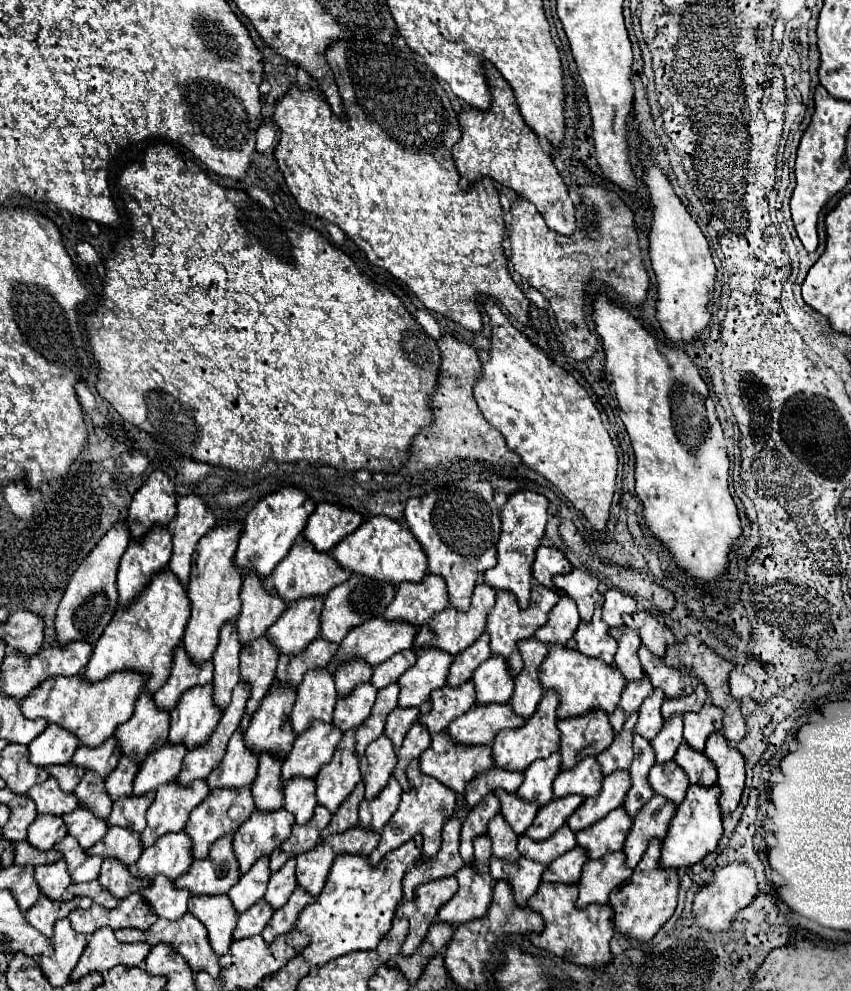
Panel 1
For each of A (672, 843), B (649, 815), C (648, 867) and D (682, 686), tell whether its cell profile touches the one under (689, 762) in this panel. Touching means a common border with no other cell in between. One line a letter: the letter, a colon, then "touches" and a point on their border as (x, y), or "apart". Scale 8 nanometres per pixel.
A: touches (703, 784)
B: apart
C: apart
D: apart

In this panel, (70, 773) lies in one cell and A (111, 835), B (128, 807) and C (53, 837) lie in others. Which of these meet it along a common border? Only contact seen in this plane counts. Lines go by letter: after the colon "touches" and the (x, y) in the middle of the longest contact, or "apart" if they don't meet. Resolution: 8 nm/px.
A: apart
B: apart
C: apart

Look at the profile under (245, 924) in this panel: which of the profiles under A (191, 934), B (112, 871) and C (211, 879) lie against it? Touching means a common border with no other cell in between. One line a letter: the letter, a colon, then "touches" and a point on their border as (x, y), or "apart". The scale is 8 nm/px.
A: apart
B: apart
C: apart

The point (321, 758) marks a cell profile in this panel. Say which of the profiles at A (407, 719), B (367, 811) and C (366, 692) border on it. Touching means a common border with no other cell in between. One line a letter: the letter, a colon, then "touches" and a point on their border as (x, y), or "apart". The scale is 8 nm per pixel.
A: apart
B: apart
C: touches (337, 727)

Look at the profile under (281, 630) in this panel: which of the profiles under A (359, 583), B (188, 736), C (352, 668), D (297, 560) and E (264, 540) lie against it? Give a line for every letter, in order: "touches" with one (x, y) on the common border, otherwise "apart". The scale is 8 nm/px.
A: touches (320, 615)
B: apart
C: apart
D: touches (306, 596)
E: apart

